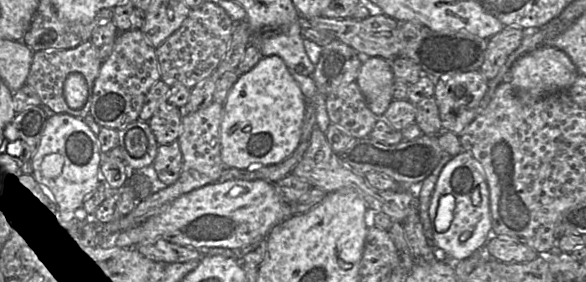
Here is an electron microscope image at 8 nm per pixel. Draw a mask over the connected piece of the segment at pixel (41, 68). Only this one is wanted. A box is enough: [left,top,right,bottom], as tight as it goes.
[26,40,104,119]

